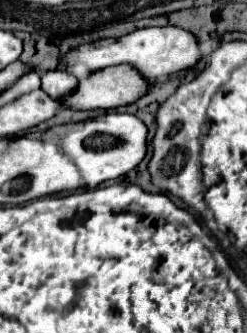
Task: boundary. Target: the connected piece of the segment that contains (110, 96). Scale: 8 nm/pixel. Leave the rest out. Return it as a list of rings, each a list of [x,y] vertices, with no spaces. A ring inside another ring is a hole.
[[[123,63],[117,67],[105,67],[105,71],[95,71],[89,73],[87,77],[79,79],[77,91],[73,95],[67,95],[65,99],[59,99],[63,105],[77,109],[77,111],[95,111],[95,109],[117,109],[123,105],[131,105],[137,99],[141,99],[143,95],[149,93],[149,89],[153,87],[153,81],[149,81],[147,77],[143,77],[137,67]]]

